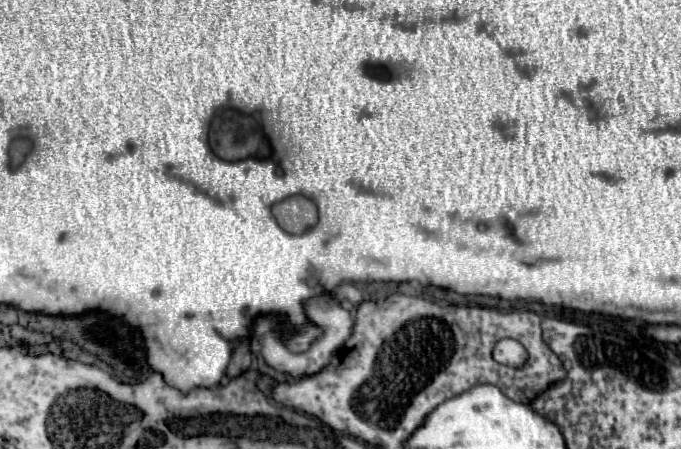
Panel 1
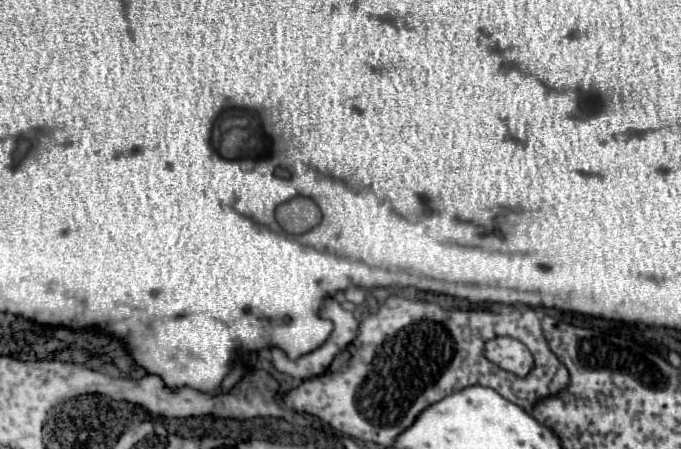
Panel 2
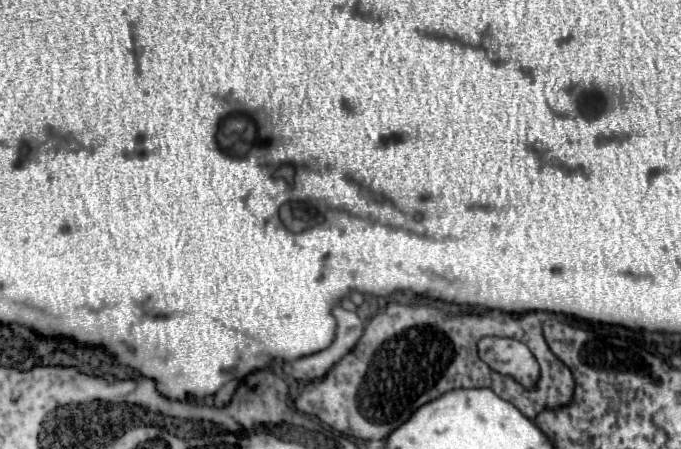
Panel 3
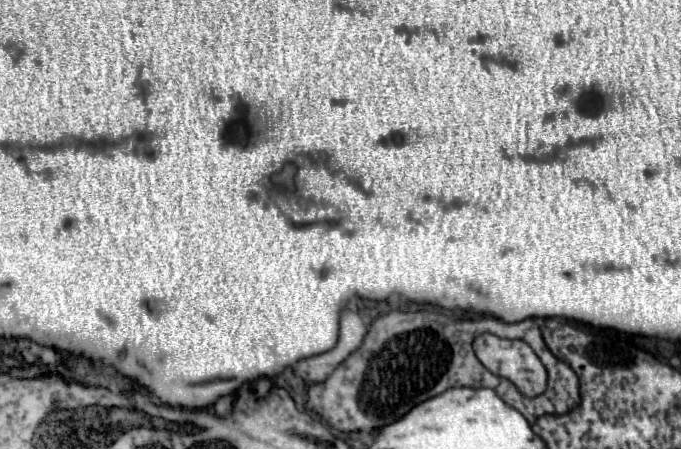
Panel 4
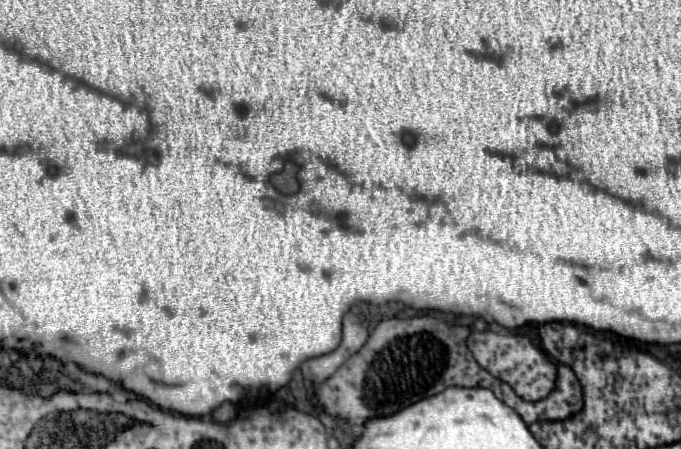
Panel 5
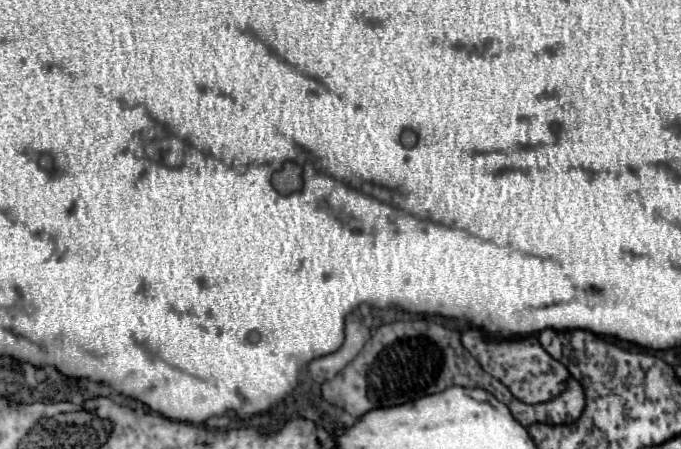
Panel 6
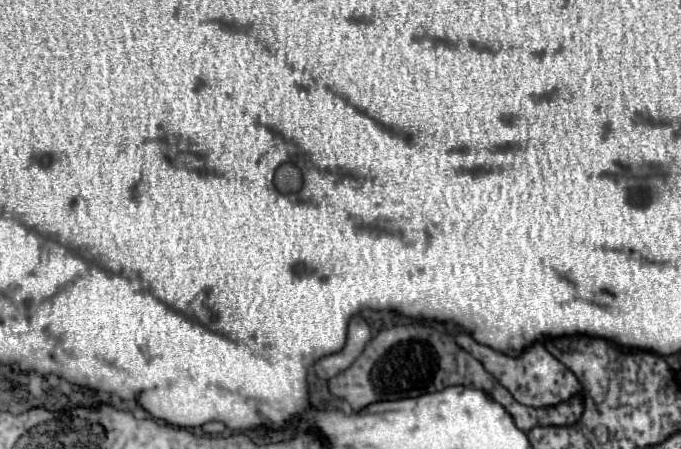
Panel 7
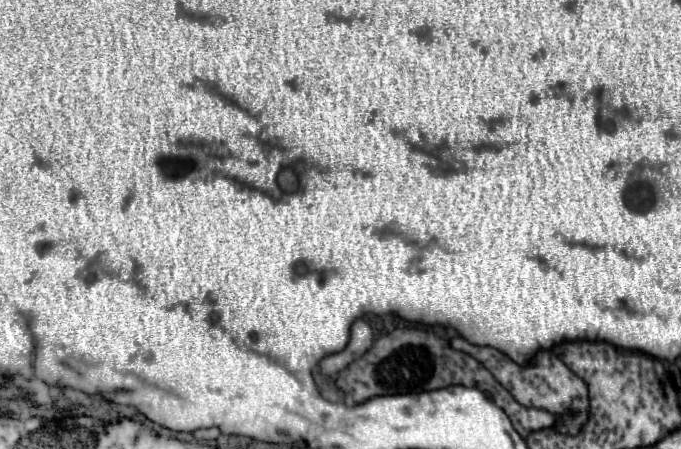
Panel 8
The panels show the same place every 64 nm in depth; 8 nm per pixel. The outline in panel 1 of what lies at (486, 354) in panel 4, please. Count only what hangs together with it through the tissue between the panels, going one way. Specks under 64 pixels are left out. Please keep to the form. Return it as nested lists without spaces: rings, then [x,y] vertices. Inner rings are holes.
[[[504,338],[496,344],[494,348],[494,358],[500,362],[500,364],[508,364],[508,366],[522,366],[528,358],[524,346],[516,340],[510,340],[510,338]]]

